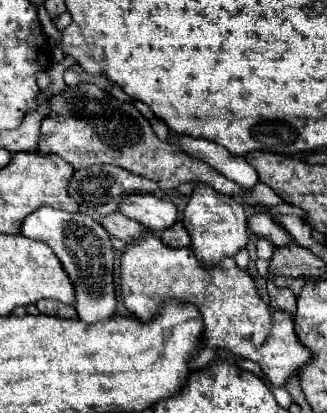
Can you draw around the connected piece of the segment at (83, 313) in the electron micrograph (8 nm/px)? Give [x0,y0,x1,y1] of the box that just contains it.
[21,208,117,324]

